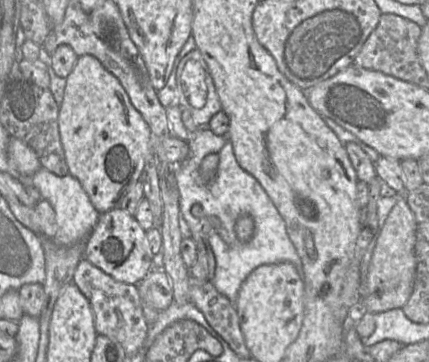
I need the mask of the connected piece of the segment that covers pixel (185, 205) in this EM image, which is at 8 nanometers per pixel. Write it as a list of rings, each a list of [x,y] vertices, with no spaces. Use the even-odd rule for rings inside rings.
[[[208,127],[198,128],[187,142],[189,154],[182,163],[174,168],[179,191],[180,229],[184,238],[201,236],[208,239],[216,262],[213,284],[217,291],[225,295],[230,301],[236,302],[239,290],[246,278],[253,270],[265,264],[290,262],[302,276],[302,262],[287,234],[284,219],[260,183],[238,164],[228,134],[227,136],[217,136]],[[208,154],[219,154],[220,157],[216,175],[210,181],[204,180],[200,174],[201,163]],[[193,205],[201,206],[204,213],[203,217],[196,218],[192,215],[191,208]],[[246,214],[253,218],[255,228],[252,238],[244,243],[237,238],[235,224],[240,216]]]

